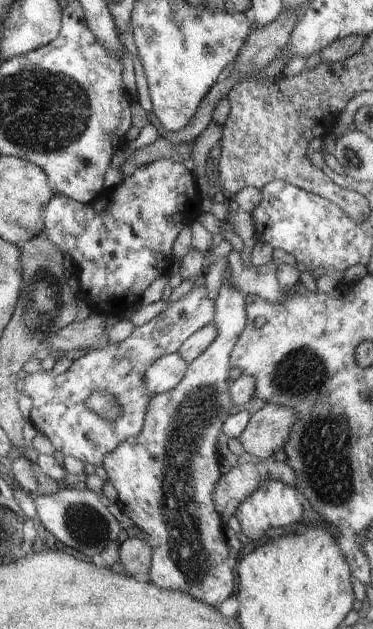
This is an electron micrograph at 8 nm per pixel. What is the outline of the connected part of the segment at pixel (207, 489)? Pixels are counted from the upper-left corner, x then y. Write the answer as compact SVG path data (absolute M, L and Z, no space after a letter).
M227 264L221 290L215 301L213 322L218 329L217 339L188 364L186 374L175 388L150 398L142 432L123 440L120 446L108 453L100 470L119 493L117 503L121 510L134 525L142 529L153 550L149 572L151 583L159 589L183 592L215 609L219 609L235 590L235 574L224 536L225 522L216 510L213 496L214 489L223 476L219 471L220 453L217 441L222 425L229 416L227 412L233 407L228 394L231 384L230 355L247 325L247 295L228 283L229 274L230 265Z

